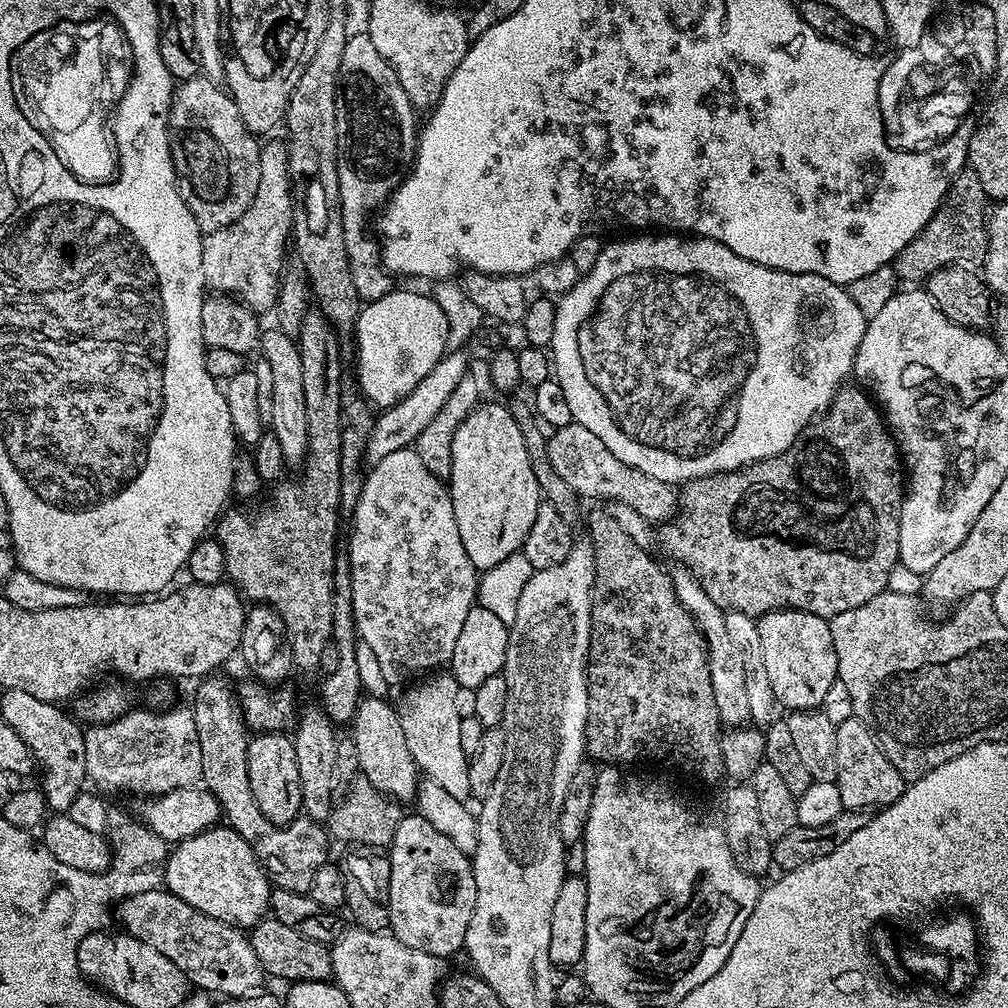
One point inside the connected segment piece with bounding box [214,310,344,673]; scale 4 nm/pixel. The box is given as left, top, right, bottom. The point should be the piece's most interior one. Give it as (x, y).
(284, 556)

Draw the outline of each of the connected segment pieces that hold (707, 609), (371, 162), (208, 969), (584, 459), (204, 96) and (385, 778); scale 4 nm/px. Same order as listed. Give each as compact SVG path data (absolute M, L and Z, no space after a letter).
M676 566L673 569L671 569L670 575L674 594L678 598L678 602L682 602L684 609L694 618L698 630L704 636L704 644L708 648L710 686L714 686L714 706L718 706L721 725L747 725L751 721L752 715L746 695L746 677L742 670L742 658L738 654L734 642L730 642L730 633L726 631L725 609L718 607L714 598L710 598L710 594L706 594L706 590L702 590L702 586L690 574L688 568Z
M367 34L349 35L346 50L342 50L342 66L338 66L336 83L336 121L338 122L336 165L346 254L350 262L350 270L354 274L354 286L358 290L361 301L364 302L382 298L394 288L393 277L381 261L377 237L373 229L372 232L368 229L368 219L371 218L372 211L374 216L377 209L387 204L388 197L395 192L396 187L403 182L412 167L418 143L416 116L418 116L417 109L413 108L410 98L406 98L406 90L402 90L402 82L398 82L398 74L394 74L390 62L382 58L382 54L378 54L374 42L370 42Z
M160 886L147 888L142 894L127 896L125 900L119 901L119 908L119 927L129 936L138 938L138 942L146 946L154 946L158 954L166 954L166 958L170 958L170 962L174 962L174 966L182 970L189 985L209 994L221 992L219 995L224 998L250 996L265 987L266 973L264 967L258 962L258 956L254 954L251 939L236 925L223 924L218 918L210 918L194 910L194 906L182 902L182 898L178 898L173 892Z
M573 422L555 429L548 436L548 448L550 464L580 498L593 496L596 502L631 506L649 522L663 521L677 507L678 494L673 485L658 482L658 478L650 478L650 474L642 474L642 470L626 466L622 458L614 458L614 454L606 450L606 445L591 430L586 430L586 426Z
M203 74L195 76L193 80L183 81L172 94L172 108L168 111L168 138L172 142L172 161L176 167L176 178L180 193L190 210L190 214L194 214L201 233L207 234L214 230L222 230L226 226L238 222L238 218L242 218L242 214L246 214L246 206L250 206L250 202L254 202L254 193L258 190L258 170L260 169L262 144L261 141L256 141L259 139L242 122L242 114L232 100L232 97L228 95L227 91L217 81L207 80Z
M365 695L350 721L350 739L354 742L354 750L358 750L359 775L370 782L370 786L377 788L383 796L389 796L397 802L415 801L416 786L418 783L418 769L414 758L410 754L410 746L406 746L406 734L402 734L402 722L399 711L388 705L387 699Z

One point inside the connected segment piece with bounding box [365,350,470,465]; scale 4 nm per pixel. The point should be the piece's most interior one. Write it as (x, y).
(395, 428)

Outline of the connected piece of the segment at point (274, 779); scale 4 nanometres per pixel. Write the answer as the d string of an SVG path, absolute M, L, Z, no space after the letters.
M261 732L253 735L248 742L246 750L246 774L250 774L250 790L254 793L254 802L258 802L258 810L262 810L262 814L266 814L266 818L270 818L270 822L275 824L289 824L296 820L302 812L302 778L298 774L298 760L294 758L294 746L292 745L291 735L284 732Z

